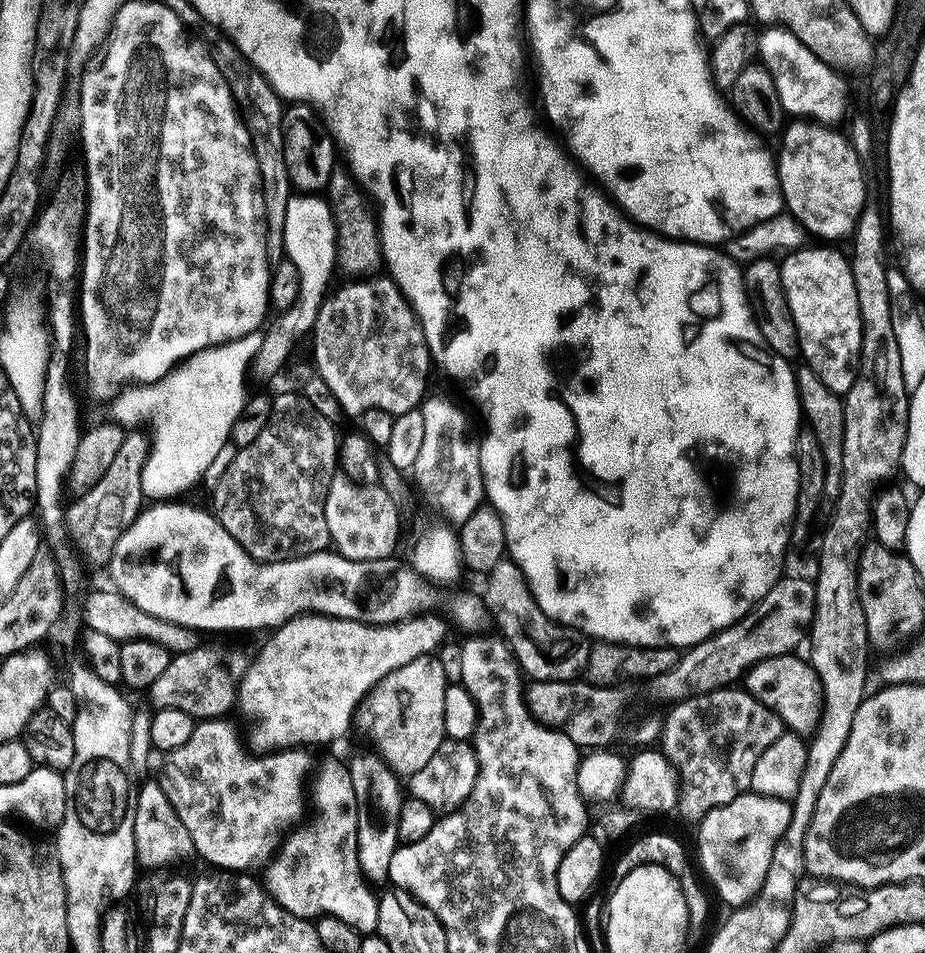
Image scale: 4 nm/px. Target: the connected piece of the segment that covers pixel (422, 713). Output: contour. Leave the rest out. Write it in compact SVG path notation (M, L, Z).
M435 656L414 658L398 670L394 670L373 686L360 703L354 717L355 727L361 728L373 740L375 751L401 778L410 778L438 750L446 739L442 706L449 683L442 662Z

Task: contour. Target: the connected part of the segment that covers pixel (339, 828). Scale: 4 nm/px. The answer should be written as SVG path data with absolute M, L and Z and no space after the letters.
M343 759L328 760L324 764L324 773L316 784L316 816L316 829L309 836L304 836L301 840L287 841L288 860L275 859L272 864L274 868L264 870L264 887L275 900L287 907L290 914L298 918L315 921L322 916L333 916L342 918L346 926L354 926L358 933L375 933L378 926L378 896L358 862L358 800L354 798L354 782L350 782L350 770Z

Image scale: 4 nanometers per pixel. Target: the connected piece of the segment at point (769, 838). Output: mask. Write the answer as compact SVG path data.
M747 791L743 796L734 798L734 802L726 802L726 806L718 806L710 810L698 822L700 833L696 836L696 848L700 851L700 868L708 875L716 892L728 906L743 906L753 900L766 878L766 870L770 866L770 854L774 854L774 846L778 846L778 838L790 824L791 803L787 800L760 796L754 791Z

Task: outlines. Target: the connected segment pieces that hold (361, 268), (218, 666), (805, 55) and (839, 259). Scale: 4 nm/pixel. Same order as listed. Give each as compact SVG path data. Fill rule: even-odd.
M337 166L330 174L330 182L326 189L326 199L332 217L336 223L336 263L339 271L349 272L349 277L364 278L376 274L382 268L382 253L380 251L380 221L377 209L370 199L369 193L362 187L360 180L347 167Z
M200 644L192 651L173 655L170 665L159 677L156 683L152 684L150 694L154 696L153 705L156 708L176 709L190 714L192 719L219 719L228 714L228 710L235 707L239 695L239 681L243 679L250 663L249 655L240 648L222 646L206 646Z
M768 26L759 33L756 50L758 53L759 63L764 65L764 69L770 74L774 82L774 90L778 92L778 102L782 102L785 113L792 118L812 119L816 123L835 125L846 110L846 90L843 82L838 78L839 73L834 71L829 64L823 64L814 53L794 34L790 34L784 28L779 26Z
M803 246L789 251L779 261L782 274L782 286L786 294L786 302L790 306L790 314L794 318L794 326L800 343L800 356L803 363L816 372L818 378L830 391L843 394L854 386L856 381L855 367L860 358L862 346L862 318L858 314L858 294L854 291L854 274L849 257L835 252L835 247L810 248Z

